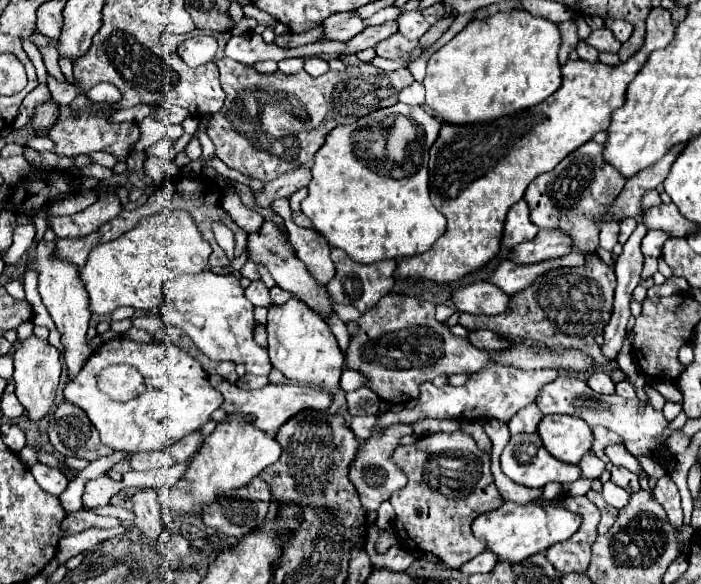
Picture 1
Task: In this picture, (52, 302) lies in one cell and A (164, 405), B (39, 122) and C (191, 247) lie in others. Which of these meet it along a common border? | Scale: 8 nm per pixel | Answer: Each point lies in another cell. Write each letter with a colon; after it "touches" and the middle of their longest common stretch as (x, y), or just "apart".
A: touches (82, 366)
B: apart
C: touches (85, 290)

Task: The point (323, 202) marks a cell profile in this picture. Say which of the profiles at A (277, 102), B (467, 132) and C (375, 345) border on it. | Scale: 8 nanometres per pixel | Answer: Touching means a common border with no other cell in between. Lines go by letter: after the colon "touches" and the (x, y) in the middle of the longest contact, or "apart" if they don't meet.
A: touches (346, 124)
B: touches (431, 202)
C: apart

